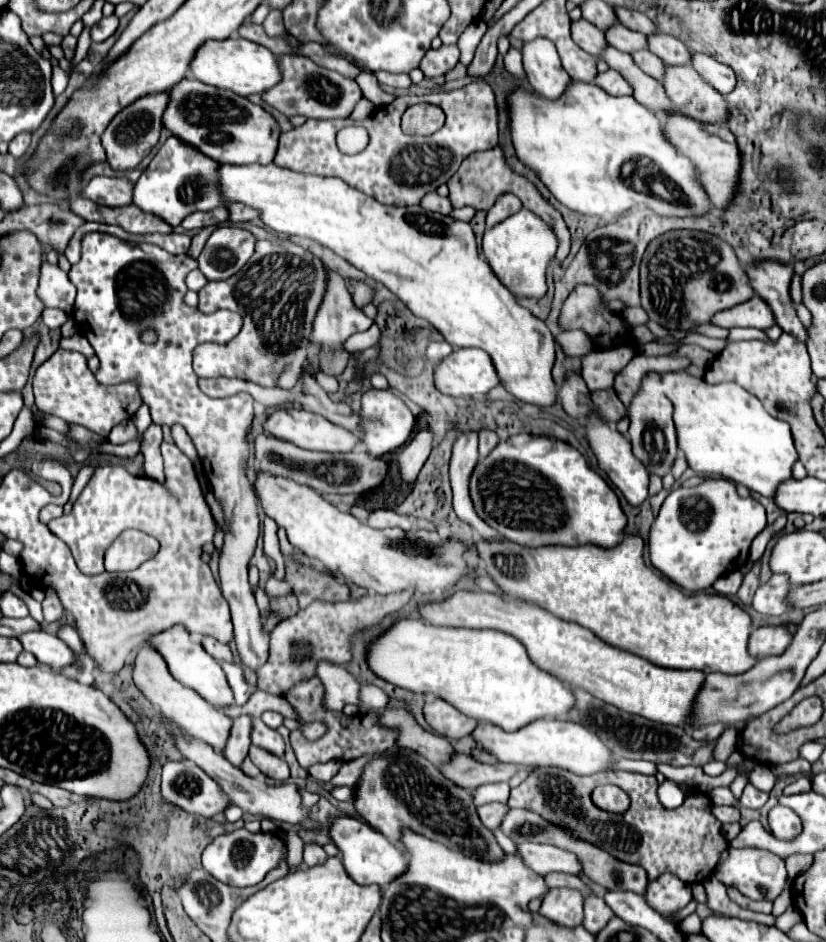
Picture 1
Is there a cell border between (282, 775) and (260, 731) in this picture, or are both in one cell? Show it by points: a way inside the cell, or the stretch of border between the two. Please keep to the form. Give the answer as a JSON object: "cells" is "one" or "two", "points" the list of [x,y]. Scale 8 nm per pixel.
{"cells":"two","points":[[252,744],[254,744],[256,747],[261,747],[262,749],[269,751],[270,753],[272,753],[272,755],[280,757],[280,759],[284,758]]}

